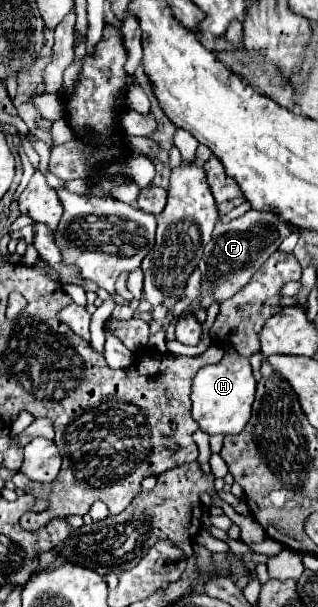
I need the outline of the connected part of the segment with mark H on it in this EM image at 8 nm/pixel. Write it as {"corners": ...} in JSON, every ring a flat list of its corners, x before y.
{"corners":[[230,347,225,348,225,354,227,355,224,355,219,363,201,367,191,383,191,415,199,423,199,427,209,435,241,433,251,417,251,405,255,399,257,383,251,373,249,359,237,357,237,351]]}

